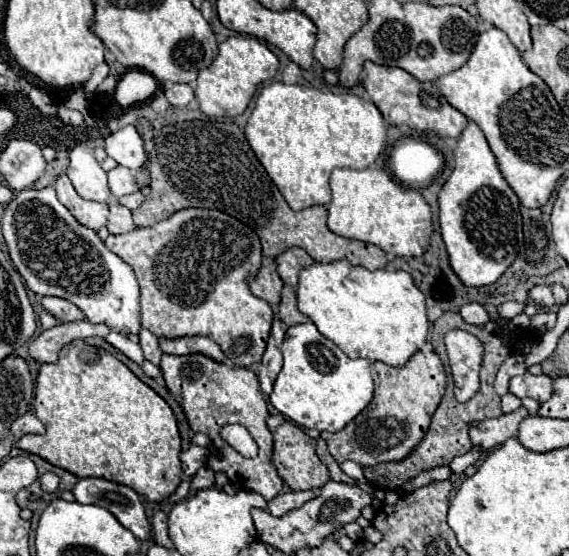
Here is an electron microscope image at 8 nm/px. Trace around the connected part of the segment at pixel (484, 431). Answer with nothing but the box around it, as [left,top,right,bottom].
[470,407,526,451]

